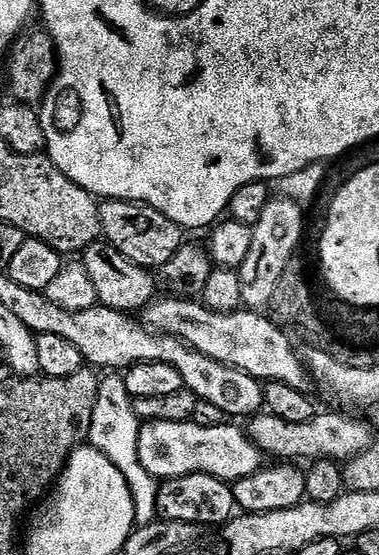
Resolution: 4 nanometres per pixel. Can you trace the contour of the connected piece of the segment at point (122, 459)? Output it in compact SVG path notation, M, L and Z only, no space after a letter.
M106 374L101 377L96 398L96 410L92 410L92 426L88 437L89 447L100 450L124 474L124 482L128 484L128 491L132 494L135 525L141 526L155 519L158 510L159 481L140 466L138 453L138 430L140 419L134 413L135 401L128 394L125 379L118 374Z

